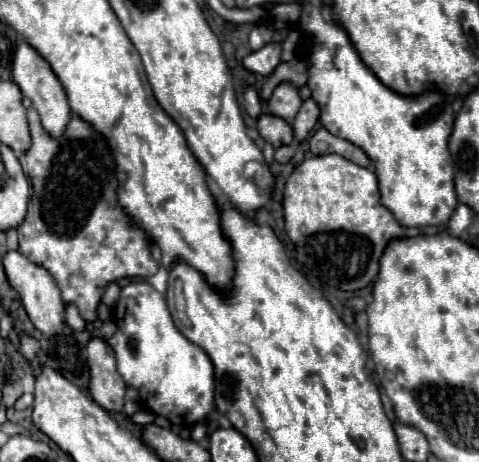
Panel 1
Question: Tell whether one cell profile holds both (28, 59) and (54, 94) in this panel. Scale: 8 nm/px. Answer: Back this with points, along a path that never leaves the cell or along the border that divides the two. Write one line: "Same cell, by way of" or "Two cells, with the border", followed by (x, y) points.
Same cell, by way of (44, 74)

